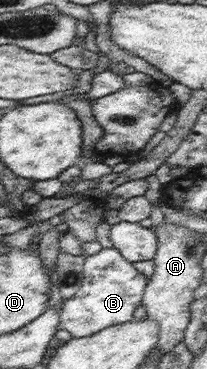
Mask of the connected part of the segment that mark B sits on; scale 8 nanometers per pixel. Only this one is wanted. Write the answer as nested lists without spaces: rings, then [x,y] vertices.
[[[114,247],[112,248],[102,248],[98,253],[86,256],[85,257],[85,262],[83,263],[83,280],[80,286],[80,289],[70,298],[66,299],[63,303],[63,306],[61,307],[60,311],[60,328],[69,331],[70,334],[72,334],[72,338],[82,338],[86,336],[92,336],[104,329],[113,327],[113,326],[118,326],[120,324],[124,324],[127,322],[132,321],[134,319],[134,312],[138,307],[141,305],[141,301],[143,298],[143,293],[145,290],[147,284],[147,277],[140,271],[138,271],[133,263],[130,263],[129,261],[126,261],[124,257],[122,257],[122,254]]]

